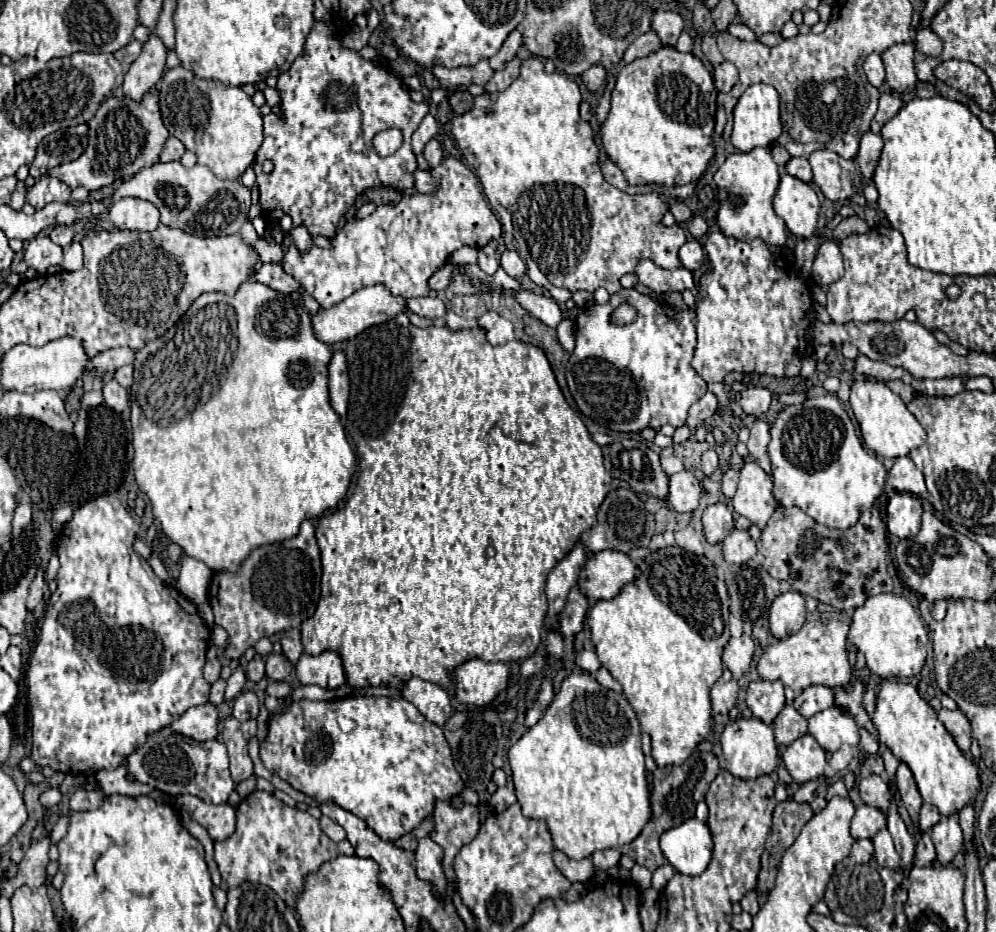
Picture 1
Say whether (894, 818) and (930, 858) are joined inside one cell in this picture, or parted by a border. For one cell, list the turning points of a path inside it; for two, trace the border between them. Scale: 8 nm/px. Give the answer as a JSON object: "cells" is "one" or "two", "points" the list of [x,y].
{"cells":"two","points":[[913,865],[917,841]]}

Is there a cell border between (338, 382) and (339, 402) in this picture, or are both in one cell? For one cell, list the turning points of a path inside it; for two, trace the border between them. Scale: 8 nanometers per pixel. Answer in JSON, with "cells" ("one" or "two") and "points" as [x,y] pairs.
{"cells":"one","points":[[336,392]]}

